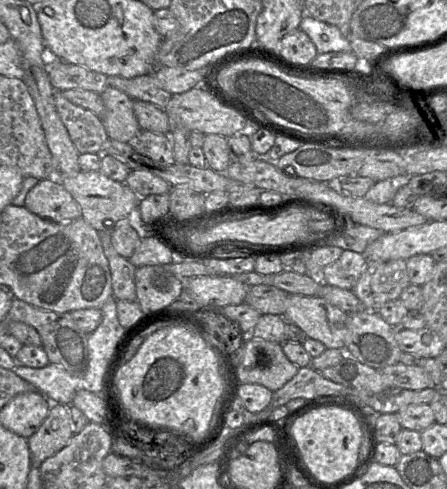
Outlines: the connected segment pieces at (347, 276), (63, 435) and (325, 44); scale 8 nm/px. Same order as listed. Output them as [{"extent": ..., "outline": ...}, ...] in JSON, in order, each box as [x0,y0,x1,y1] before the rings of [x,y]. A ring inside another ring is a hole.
[{"extent":[322,250,367,290],"outline":[[[343,250],[340,258],[324,267],[322,282],[346,290],[352,290],[367,263],[363,254]]]},{"extent":[27,403,74,463],"outline":[[[52,403],[44,422],[27,439],[34,463],[42,463],[59,452],[74,435],[70,426],[69,406],[61,403]]]},{"extent":[299,15,352,53],"outline":[[[305,15],[299,25],[315,44],[317,53],[352,52],[352,47],[339,27]]]}]

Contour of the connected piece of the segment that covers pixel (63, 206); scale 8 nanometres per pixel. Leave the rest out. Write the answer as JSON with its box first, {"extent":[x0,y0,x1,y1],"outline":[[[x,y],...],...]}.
{"extent":[24,177,81,223],"outline":[[[57,177],[39,182],[27,193],[24,206],[33,214],[62,223],[81,217],[81,210]]]}

